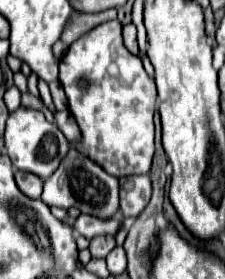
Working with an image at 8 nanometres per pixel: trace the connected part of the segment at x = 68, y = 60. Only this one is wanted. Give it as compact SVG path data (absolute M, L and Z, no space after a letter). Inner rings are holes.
M118 19L94 27L92 31L88 31L86 35L82 35L78 41L70 45L66 55L60 59L60 83L68 97L68 109L80 127L80 141L74 143L74 147L114 177L130 177L130 175L148 173L152 165L152 157L154 157L152 117L156 109L156 85L154 85L154 79L150 79L148 73L144 71L140 57L132 55L124 47ZM80 79L88 81L86 87L80 87L78 83Z

